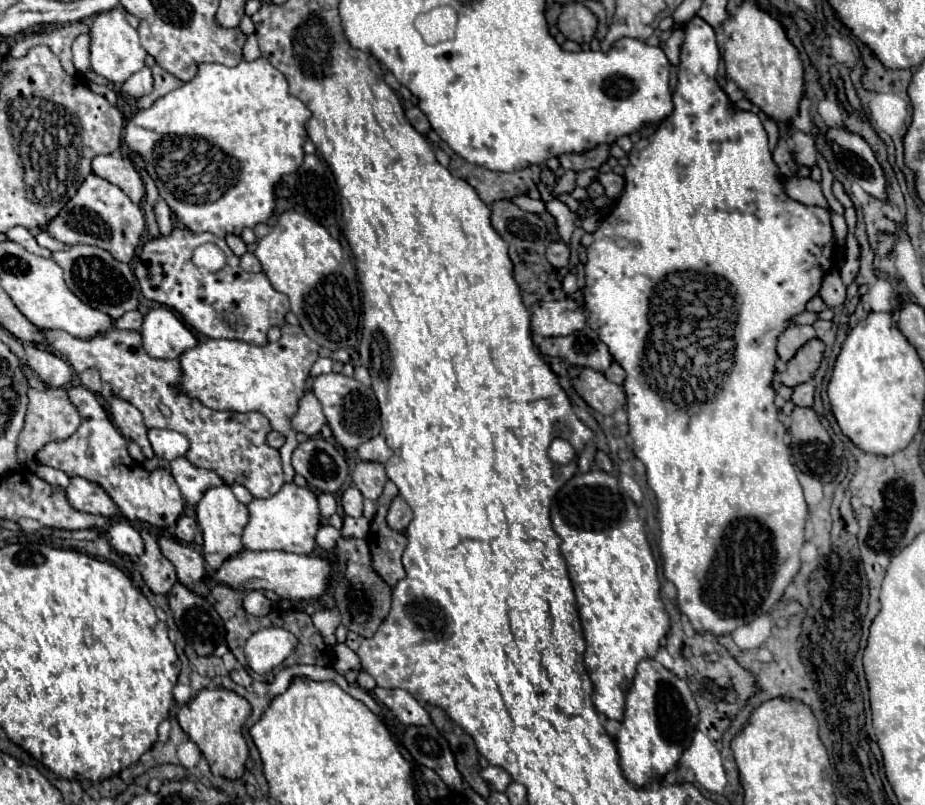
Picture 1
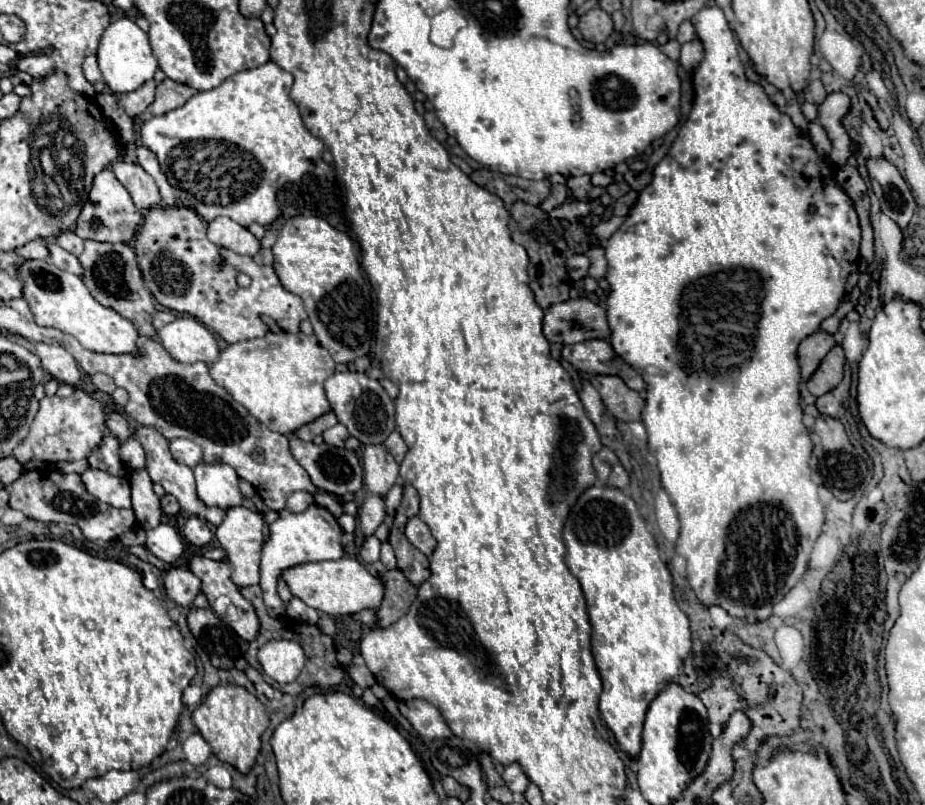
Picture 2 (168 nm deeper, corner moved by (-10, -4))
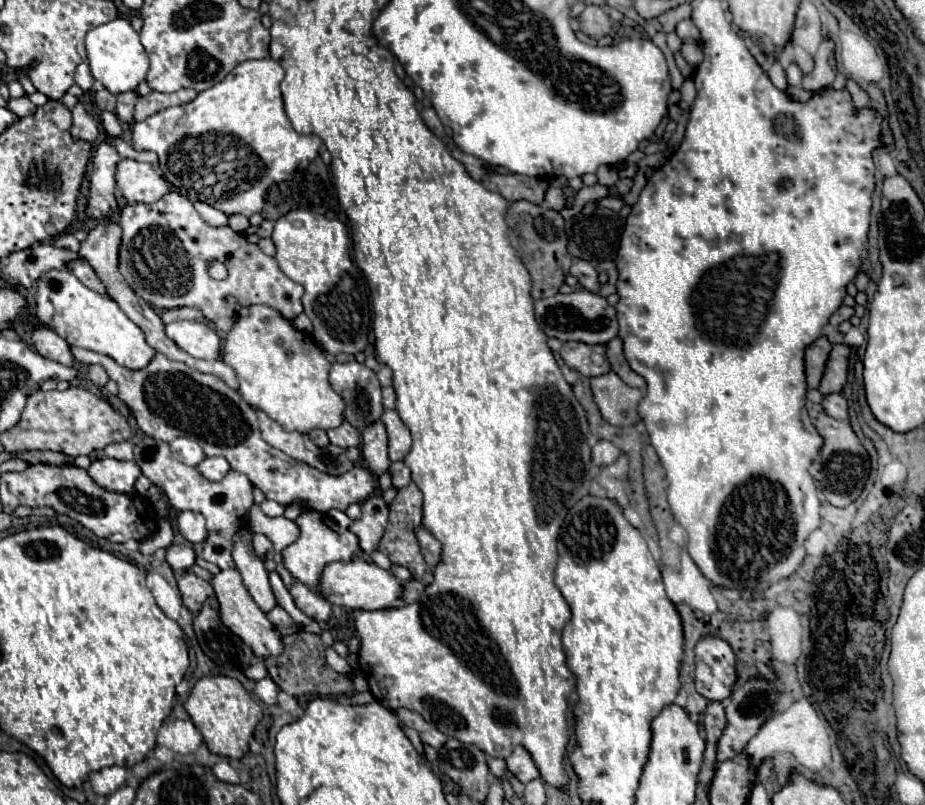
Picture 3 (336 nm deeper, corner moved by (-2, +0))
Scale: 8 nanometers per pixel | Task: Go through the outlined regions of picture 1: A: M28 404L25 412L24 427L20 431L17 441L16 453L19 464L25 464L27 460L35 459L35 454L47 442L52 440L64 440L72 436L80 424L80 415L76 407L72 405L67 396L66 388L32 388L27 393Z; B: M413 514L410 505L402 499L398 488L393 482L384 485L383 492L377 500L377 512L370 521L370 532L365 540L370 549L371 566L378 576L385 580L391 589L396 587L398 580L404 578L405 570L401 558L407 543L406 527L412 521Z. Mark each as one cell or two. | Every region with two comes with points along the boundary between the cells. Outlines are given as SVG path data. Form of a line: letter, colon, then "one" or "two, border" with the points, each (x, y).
A: one
B: two, border (399, 493), (390, 501), (385, 519), (391, 527), (404, 533)

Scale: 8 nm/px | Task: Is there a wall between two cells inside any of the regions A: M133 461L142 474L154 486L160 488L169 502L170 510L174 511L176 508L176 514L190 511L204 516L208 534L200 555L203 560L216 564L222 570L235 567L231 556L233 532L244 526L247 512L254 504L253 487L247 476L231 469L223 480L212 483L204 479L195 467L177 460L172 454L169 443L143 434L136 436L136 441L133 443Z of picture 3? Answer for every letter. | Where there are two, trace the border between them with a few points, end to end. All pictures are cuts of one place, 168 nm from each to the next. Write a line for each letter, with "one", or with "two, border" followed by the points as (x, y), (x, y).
A: one

